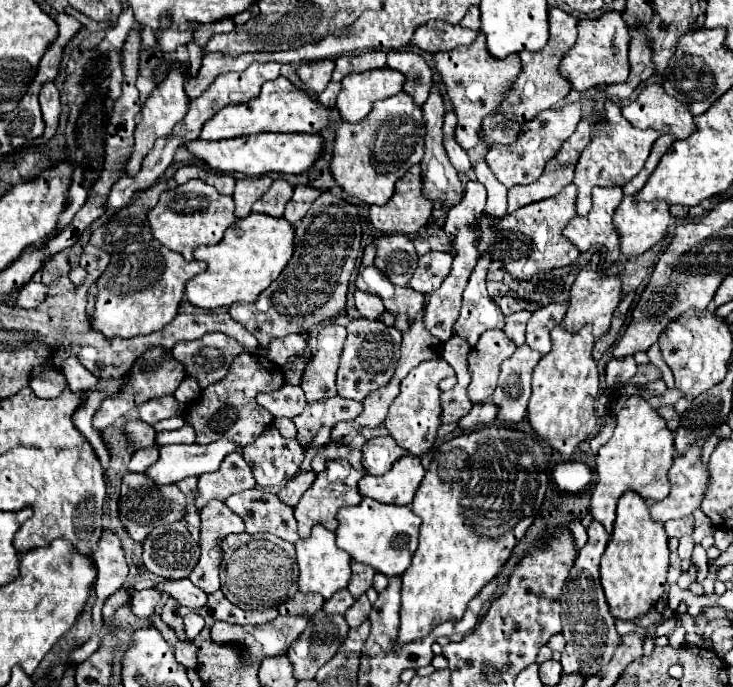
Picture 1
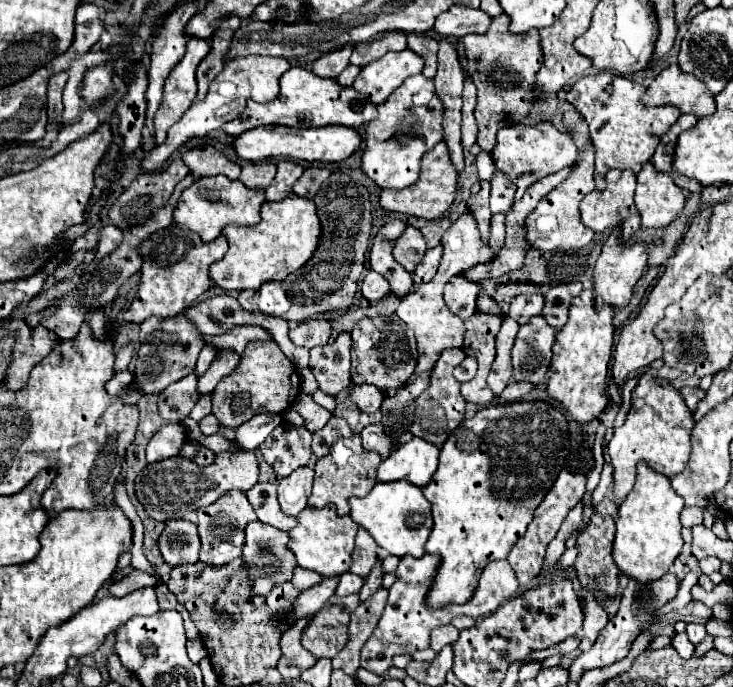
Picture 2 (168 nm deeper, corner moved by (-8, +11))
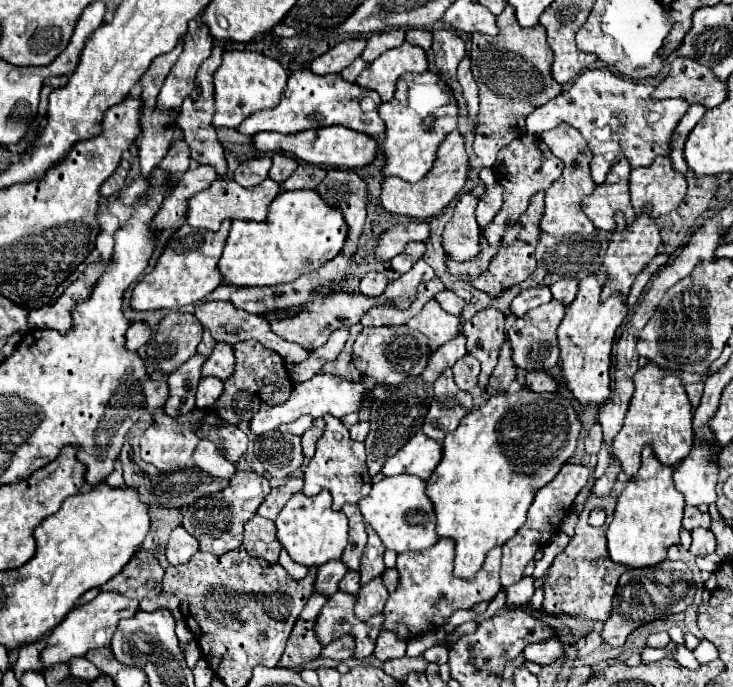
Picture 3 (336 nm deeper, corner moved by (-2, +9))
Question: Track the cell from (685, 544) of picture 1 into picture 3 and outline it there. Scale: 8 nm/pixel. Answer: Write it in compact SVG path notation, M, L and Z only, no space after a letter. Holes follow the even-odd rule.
M695 528L691 534L693 534L693 544L691 544L689 552L693 556L707 556L707 554L715 552L717 542L715 542L715 536L713 536L711 530L707 530L707 528Z

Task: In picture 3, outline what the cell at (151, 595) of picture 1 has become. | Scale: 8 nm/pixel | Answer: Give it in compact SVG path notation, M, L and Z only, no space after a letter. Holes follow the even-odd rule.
M99 592L99 596L93 602L71 610L71 614L67 614L67 618L47 636L47 648L41 652L43 664L51 666L57 662L67 662L69 658L85 656L93 648L109 646L119 620L135 616L137 610L139 610L137 600L129 600L117 592Z

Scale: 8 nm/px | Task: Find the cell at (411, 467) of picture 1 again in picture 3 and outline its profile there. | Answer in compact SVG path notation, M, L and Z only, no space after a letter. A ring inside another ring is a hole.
M417 432L393 458L389 458L383 466L385 476L395 474L415 474L423 480L427 480L435 466L439 464L439 458L443 454L443 446L437 444L433 438L427 438L423 432Z

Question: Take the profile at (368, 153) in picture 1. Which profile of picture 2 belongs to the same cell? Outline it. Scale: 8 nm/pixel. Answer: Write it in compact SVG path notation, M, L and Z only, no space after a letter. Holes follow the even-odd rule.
M409 76L387 100L377 106L377 118L365 126L365 150L361 156L361 170L379 186L387 190L403 190L419 178L419 162L425 152L443 140L441 114L443 104L435 96L433 80L425 76Z

